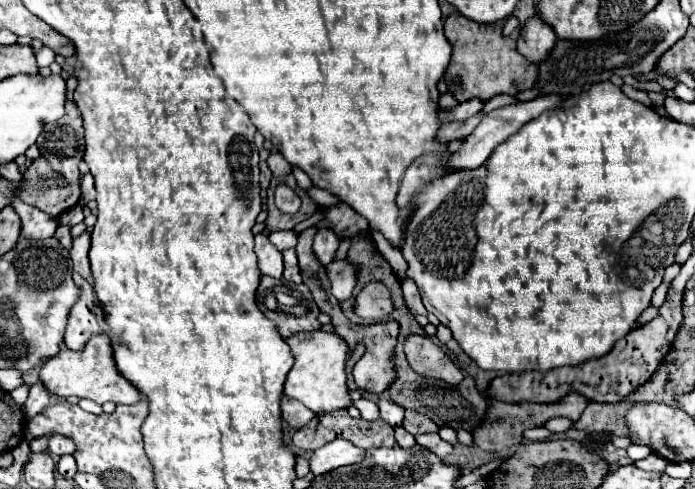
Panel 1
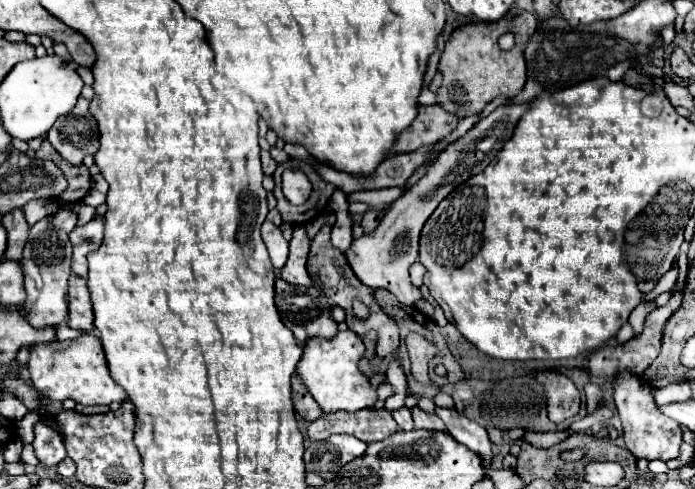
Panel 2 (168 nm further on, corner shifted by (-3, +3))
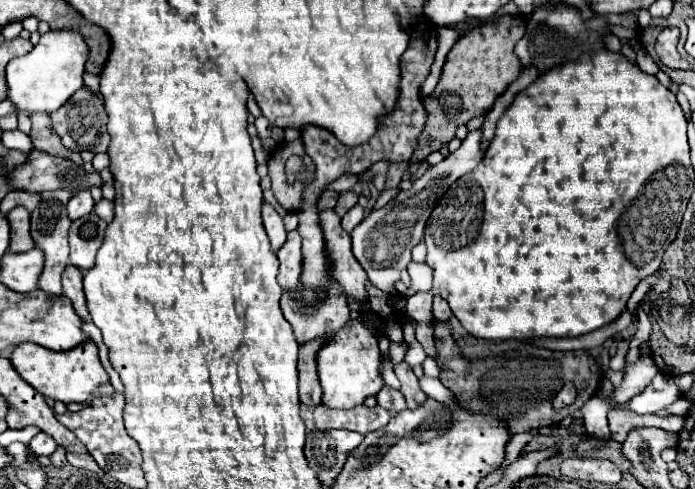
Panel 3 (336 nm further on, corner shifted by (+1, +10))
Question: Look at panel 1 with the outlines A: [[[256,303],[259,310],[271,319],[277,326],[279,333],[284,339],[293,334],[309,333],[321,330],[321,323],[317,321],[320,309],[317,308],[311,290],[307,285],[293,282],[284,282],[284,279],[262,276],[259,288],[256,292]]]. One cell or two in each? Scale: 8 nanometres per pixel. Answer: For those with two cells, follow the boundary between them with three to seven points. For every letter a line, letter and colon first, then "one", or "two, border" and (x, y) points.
A: one

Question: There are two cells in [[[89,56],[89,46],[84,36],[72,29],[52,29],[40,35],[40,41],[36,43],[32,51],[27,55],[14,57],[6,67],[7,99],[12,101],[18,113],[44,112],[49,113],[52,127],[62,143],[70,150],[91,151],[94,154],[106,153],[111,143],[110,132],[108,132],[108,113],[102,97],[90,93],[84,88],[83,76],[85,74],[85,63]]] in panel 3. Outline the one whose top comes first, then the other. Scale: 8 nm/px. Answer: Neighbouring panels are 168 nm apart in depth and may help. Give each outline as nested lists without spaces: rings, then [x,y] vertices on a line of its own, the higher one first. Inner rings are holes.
[[[50,28],[50,31],[40,35],[40,41],[30,53],[9,61],[6,67],[7,99],[12,101],[19,114],[52,114],[84,86],[83,76],[88,56],[89,46],[80,32]]]
[[[84,86],[78,89],[70,100],[66,101],[57,111],[50,114],[52,127],[62,143],[70,150],[74,151],[91,151],[94,154],[106,153],[111,143],[110,132],[108,132],[108,113],[106,112],[105,102],[102,97],[94,95],[87,91]]]

